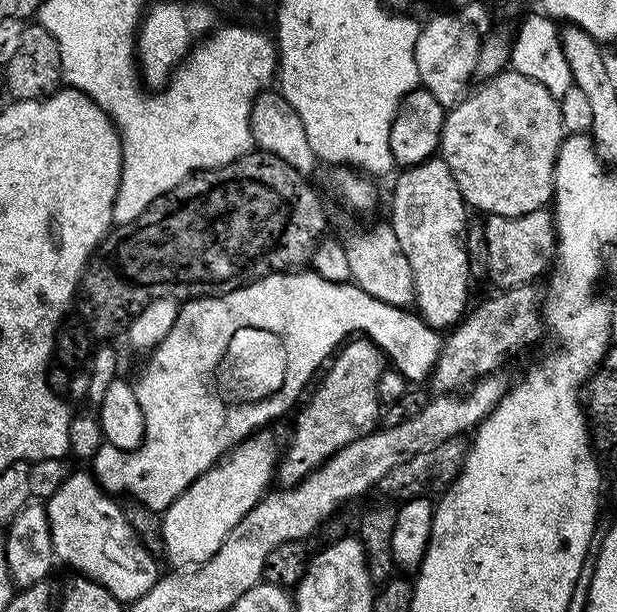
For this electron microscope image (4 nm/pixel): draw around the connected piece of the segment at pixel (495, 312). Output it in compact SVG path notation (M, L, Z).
M534 285L514 286L495 292L479 307L472 309L443 338L443 347L435 369L431 371L429 386L435 392L459 392L500 369L506 354L515 354L531 346L543 330L541 323L541 294Z

